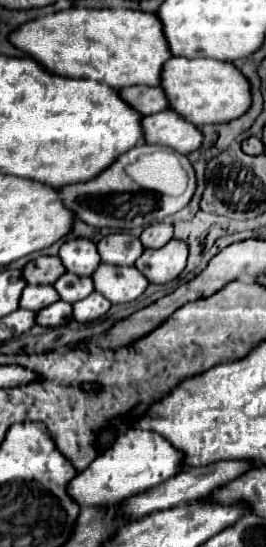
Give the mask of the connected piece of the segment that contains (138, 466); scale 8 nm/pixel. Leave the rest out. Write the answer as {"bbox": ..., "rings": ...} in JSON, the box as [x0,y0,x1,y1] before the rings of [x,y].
{"bbox":[66,431,182,507],"rings":[[[128,431],[120,435],[110,449],[100,453],[86,471],[78,473],[66,489],[80,507],[106,505],[156,487],[178,471],[182,471],[182,453],[170,447],[162,435],[154,431]]]}

